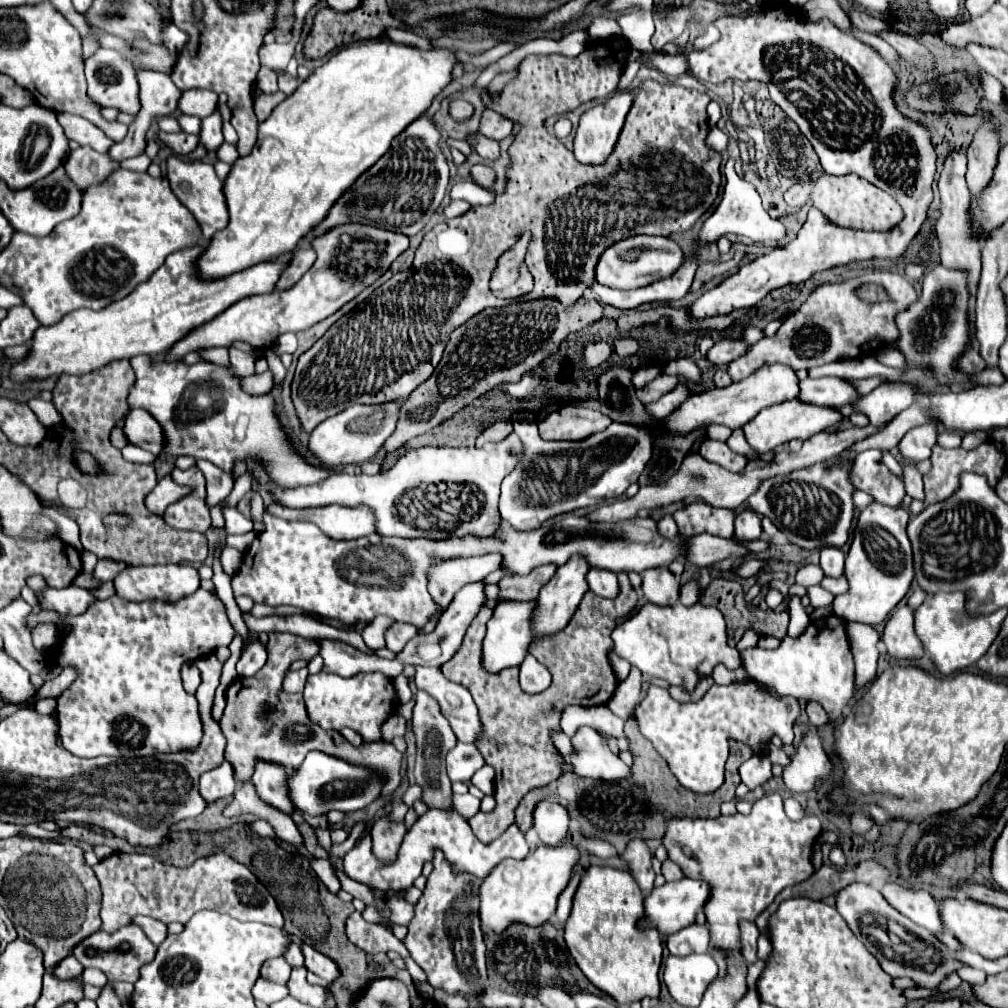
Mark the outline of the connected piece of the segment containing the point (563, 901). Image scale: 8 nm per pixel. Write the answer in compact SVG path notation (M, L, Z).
M573 874L569 886L567 886L565 892L559 896L559 904L557 904L557 912L555 912L555 918L557 918L559 922L565 922L565 920L569 918L569 914L571 914L571 900L573 900L573 892L575 892L575 888L577 888L577 886L575 886L577 880L579 880L579 874Z

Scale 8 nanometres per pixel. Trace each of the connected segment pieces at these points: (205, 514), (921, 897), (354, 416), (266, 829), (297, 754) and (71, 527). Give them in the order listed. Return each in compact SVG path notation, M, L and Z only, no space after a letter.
M197 466L189 470L173 470L171 478L179 486L189 486L191 494L183 496L175 504L169 504L163 518L169 526L177 530L195 530L205 533L211 526L210 509L207 506L205 476Z
M885 884L881 888L883 898L899 910L903 916L913 920L915 924L931 930L933 934L941 934L941 912L933 896L925 890L905 890L899 884Z
M387 402L375 406L349 406L333 418L321 422L309 434L309 452L317 460L317 464L325 470L333 470L345 464L361 464L375 456L375 452L383 446L383 442L393 434L397 422L397 410L401 402Z
M257 820L257 822L249 824L249 828L251 828L251 832L253 832L255 836L259 836L259 838L273 838L273 836L275 836L273 828L271 828L265 820Z
M269 632L267 640L267 664L251 678L237 678L227 690L227 706L223 718L219 720L221 730L225 732L225 760L233 766L235 778L239 784L247 782L253 776L253 766L257 758L263 762L277 762L287 770L295 770L307 752L321 750L333 758L345 758L353 766L369 766L371 770L381 770L385 774L385 790L381 796L389 796L401 782L401 760L403 754L395 750L391 742L363 742L359 748L351 746L339 732L323 730L307 718L303 696L289 694L283 690L283 680L289 672L289 666L299 658L311 658L319 652L319 646L313 640L289 632Z
M41 505L44 514L47 514L57 525L58 536L77 550L83 549L80 542L80 533L77 523L65 515L63 512L51 508L51 506Z

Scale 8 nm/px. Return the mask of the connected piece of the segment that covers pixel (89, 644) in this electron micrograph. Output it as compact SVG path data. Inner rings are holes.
M197 588L197 592L189 594L189 598L179 598L177 602L161 602L161 600L153 600L153 602L121 602L117 598L107 598L103 602L93 602L89 604L89 608L79 614L79 616L61 616L53 610L41 610L41 612L31 612L29 618L29 630L33 630L37 624L47 622L47 624L67 624L67 634L59 636L59 642L55 648L51 648L51 652L47 654L47 664L57 664L61 668L75 668L77 670L77 680L57 698L57 712L59 712L59 726L61 726L61 740L63 746L75 754L75 756L149 756L151 750L155 752L177 752L177 750L185 750L185 748L193 748L201 742L203 736L203 726L201 726L201 716L197 710L197 698L187 694L181 686L181 666L185 662L189 662L191 658L197 658L197 654L213 654L219 646L229 646L229 642L235 636L235 630L225 614L225 606L221 604L219 598L215 598L211 592Z

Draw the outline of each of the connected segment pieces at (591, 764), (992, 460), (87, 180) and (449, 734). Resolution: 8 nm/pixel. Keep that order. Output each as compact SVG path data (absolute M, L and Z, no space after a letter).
M579 728L573 736L573 744L577 750L575 756L571 756L575 774L607 782L619 782L631 776L631 770L625 766L625 762L609 750L593 728Z
M983 442L979 448L975 450L963 450L963 448L953 448L953 450L945 450L935 446L933 454L931 454L931 472L929 476L923 476L925 482L925 504L935 504L941 502L945 498L949 498L955 490L957 490L957 478L961 472L977 472L977 474L985 474L989 478L989 484L995 486L999 482L999 478L1005 472L1005 464L1007 464L1007 456L1003 452L999 452L991 442Z
M77 148L77 150L69 152L63 166L67 170L67 176L79 188L87 188L91 184L99 184L113 170L119 168L117 162L113 162L111 158L95 152L93 148Z
M417 692L417 702L413 708L413 734L417 740L417 762L415 762L415 780L423 788L423 800L431 808L441 808L441 810L451 810L451 782L445 772L445 754L457 744L457 738L439 712L439 704L425 692Z

